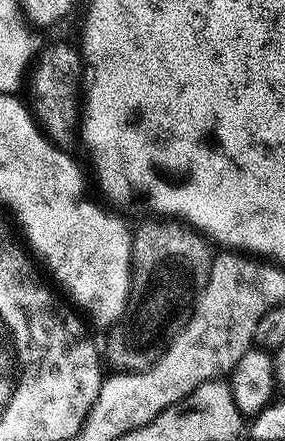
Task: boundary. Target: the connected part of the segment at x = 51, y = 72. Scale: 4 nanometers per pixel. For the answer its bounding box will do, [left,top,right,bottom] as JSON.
[27,42,82,151]

